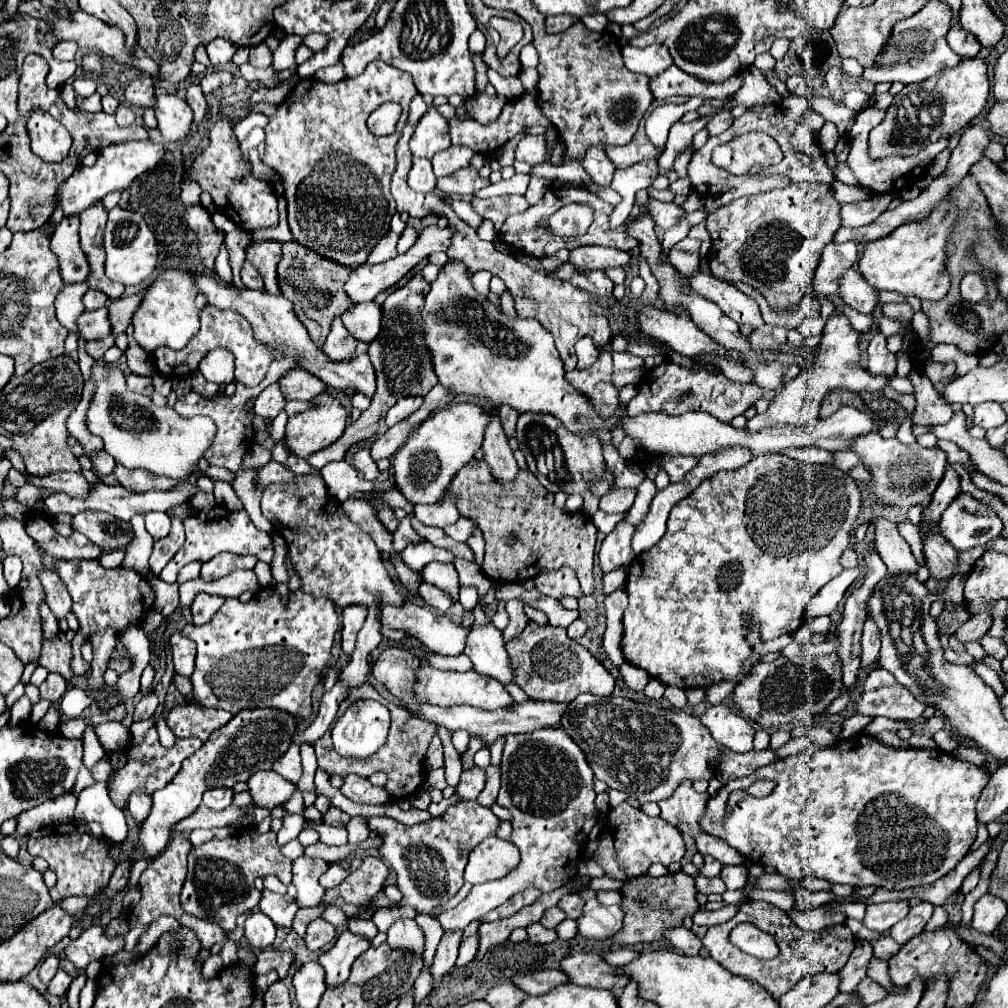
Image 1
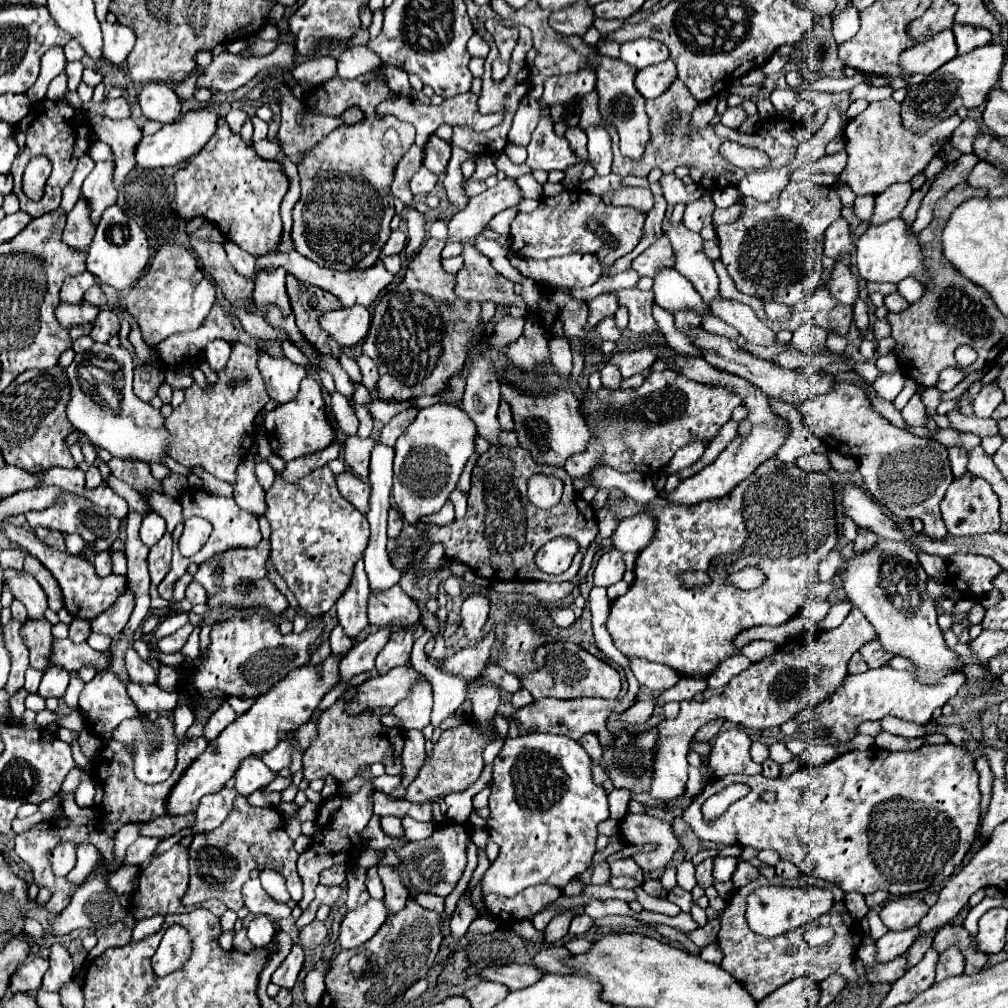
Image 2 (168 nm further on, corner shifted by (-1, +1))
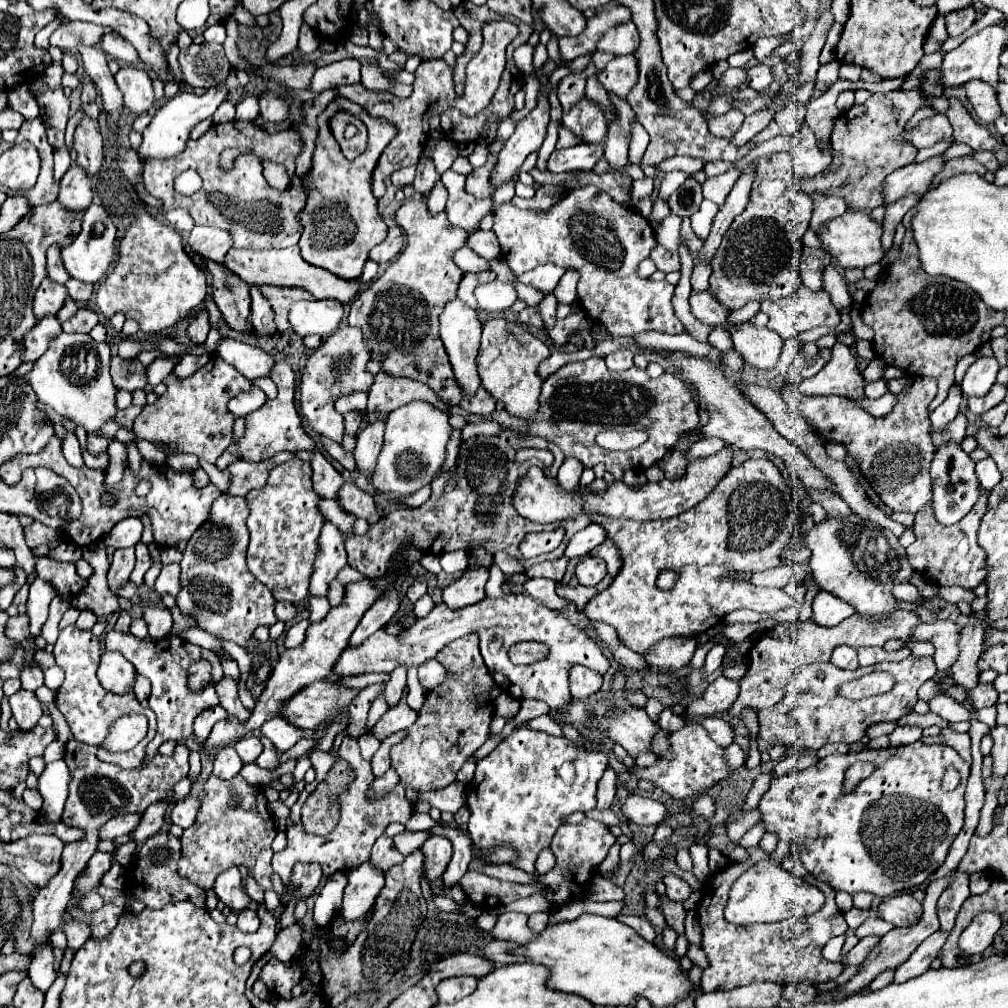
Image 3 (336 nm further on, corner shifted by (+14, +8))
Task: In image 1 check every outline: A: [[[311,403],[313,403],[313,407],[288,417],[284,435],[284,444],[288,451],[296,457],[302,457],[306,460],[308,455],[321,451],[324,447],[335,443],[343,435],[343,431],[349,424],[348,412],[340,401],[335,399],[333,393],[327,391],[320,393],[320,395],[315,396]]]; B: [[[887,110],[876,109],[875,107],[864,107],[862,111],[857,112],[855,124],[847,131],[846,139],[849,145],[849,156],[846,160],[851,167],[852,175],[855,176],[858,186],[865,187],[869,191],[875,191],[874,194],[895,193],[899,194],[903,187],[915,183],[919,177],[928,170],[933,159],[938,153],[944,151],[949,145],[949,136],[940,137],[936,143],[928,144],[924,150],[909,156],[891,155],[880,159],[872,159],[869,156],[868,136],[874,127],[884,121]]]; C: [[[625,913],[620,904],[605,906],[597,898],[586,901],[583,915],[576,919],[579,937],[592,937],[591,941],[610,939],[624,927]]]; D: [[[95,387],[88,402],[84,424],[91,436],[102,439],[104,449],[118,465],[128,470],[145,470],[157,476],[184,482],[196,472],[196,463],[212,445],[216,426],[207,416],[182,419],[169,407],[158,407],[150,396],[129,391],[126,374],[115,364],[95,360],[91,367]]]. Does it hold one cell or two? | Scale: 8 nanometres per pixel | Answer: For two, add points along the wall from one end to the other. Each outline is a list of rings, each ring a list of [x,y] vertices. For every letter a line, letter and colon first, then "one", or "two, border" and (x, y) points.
A: one
B: one
C: one
D: one

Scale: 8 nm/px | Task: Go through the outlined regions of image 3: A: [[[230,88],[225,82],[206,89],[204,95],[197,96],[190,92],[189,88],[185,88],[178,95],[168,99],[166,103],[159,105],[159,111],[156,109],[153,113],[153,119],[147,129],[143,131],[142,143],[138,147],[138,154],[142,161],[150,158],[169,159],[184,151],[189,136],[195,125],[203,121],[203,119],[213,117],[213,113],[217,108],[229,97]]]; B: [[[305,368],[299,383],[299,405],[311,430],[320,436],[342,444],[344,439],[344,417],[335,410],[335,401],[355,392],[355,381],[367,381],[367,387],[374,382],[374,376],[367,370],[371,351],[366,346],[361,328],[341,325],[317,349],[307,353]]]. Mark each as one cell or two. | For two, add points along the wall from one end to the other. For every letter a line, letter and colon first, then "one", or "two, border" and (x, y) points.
A: one
B: one

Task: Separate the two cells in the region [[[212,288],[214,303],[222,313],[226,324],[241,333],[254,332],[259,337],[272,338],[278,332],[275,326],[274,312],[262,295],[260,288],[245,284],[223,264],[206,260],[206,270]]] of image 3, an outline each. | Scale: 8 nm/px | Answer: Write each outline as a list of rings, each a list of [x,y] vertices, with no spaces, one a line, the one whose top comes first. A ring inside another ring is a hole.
[[[206,260],[206,270],[214,303],[226,324],[241,333],[251,333],[250,286],[223,264]]]
[[[250,286],[250,324],[259,337],[272,338],[278,332],[275,326],[274,312],[262,295],[260,288]]]

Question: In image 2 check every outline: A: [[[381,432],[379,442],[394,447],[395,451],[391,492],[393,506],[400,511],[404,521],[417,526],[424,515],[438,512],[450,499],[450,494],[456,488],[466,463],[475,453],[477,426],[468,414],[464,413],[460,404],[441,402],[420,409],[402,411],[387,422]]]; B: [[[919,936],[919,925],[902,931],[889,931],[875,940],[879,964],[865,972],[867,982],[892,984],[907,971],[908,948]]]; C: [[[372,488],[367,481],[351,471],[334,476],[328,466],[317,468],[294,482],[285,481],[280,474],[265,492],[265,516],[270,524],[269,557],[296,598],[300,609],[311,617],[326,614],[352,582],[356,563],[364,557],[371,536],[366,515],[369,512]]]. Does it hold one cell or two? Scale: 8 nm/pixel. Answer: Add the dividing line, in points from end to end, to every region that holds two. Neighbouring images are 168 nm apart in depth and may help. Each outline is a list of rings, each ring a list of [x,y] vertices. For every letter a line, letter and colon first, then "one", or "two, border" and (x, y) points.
A: two, border (419, 409), (414, 419), (394, 442), (393, 446)
B: two, border (907, 951), (903, 951), (889, 961), (879, 963)
C: two, border (335, 476), (336, 489), (364, 515)

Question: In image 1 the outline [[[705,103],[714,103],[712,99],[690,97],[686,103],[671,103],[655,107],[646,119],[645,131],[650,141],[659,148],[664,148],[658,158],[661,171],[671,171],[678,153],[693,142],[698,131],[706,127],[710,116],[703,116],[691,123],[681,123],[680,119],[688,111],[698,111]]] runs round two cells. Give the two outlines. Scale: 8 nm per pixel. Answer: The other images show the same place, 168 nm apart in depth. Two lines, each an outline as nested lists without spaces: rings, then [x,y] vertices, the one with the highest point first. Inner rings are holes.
[[[690,97],[686,103],[671,103],[655,107],[646,119],[645,131],[650,141],[659,148],[665,148],[669,131],[688,111],[698,111],[705,103],[714,103],[712,99]]]
[[[703,116],[691,123],[681,123],[679,120],[671,126],[669,131],[668,141],[662,152],[662,155],[658,158],[658,167],[661,171],[671,171],[673,162],[678,153],[686,149],[688,145],[693,142],[693,137],[698,131],[706,127],[710,116]]]

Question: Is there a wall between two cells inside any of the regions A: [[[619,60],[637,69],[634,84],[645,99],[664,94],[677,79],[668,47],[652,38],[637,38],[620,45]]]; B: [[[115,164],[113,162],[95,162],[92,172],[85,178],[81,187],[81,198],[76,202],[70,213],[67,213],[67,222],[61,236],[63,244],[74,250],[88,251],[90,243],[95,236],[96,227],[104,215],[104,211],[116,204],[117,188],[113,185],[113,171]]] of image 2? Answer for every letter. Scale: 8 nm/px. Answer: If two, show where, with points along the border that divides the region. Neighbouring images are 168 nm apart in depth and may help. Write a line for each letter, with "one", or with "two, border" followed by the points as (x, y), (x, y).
A: two, border (669, 59), (653, 64), (637, 70)
B: two, border (81, 197), (85, 199), (87, 204), (89, 221), (95, 227)

